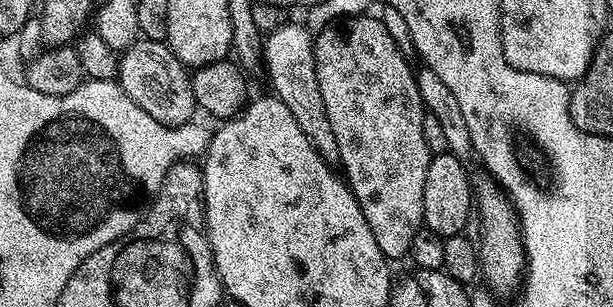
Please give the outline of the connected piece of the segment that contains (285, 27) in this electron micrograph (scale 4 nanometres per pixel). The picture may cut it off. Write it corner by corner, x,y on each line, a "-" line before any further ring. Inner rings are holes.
284,22
266,35
261,49
261,67
267,71
270,91
289,106
289,114
293,114
297,126
301,126
303,133
328,162
335,162
339,158
337,138
333,138
329,114
325,114
325,101
321,98
321,86
317,86
314,39
312,33
302,23
299,24

